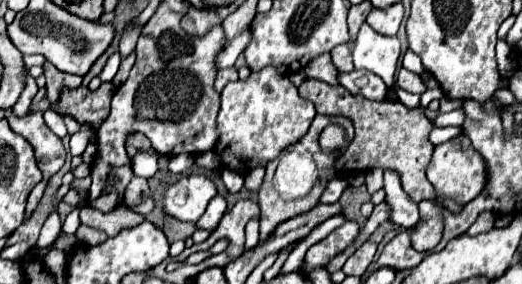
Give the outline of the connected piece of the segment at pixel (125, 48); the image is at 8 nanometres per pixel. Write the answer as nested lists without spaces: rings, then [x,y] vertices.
[[[134,20],[128,23],[119,42],[119,52],[124,59],[135,50],[142,26],[135,24]]]

